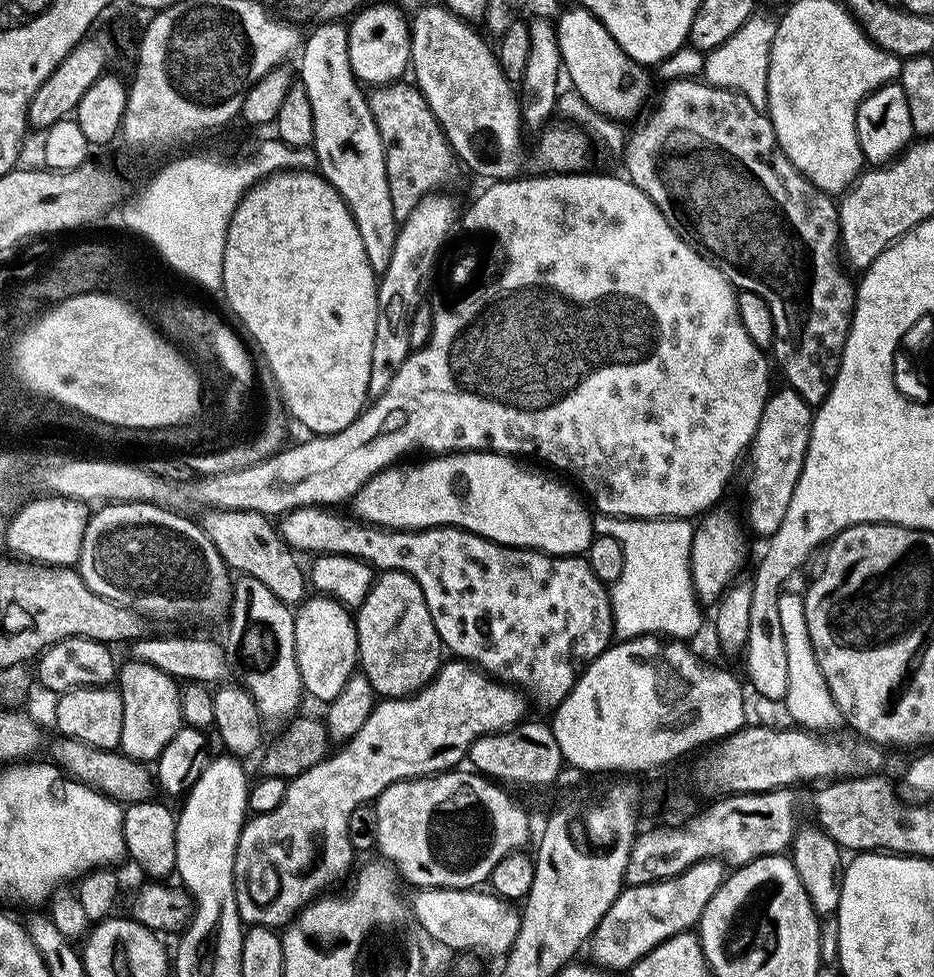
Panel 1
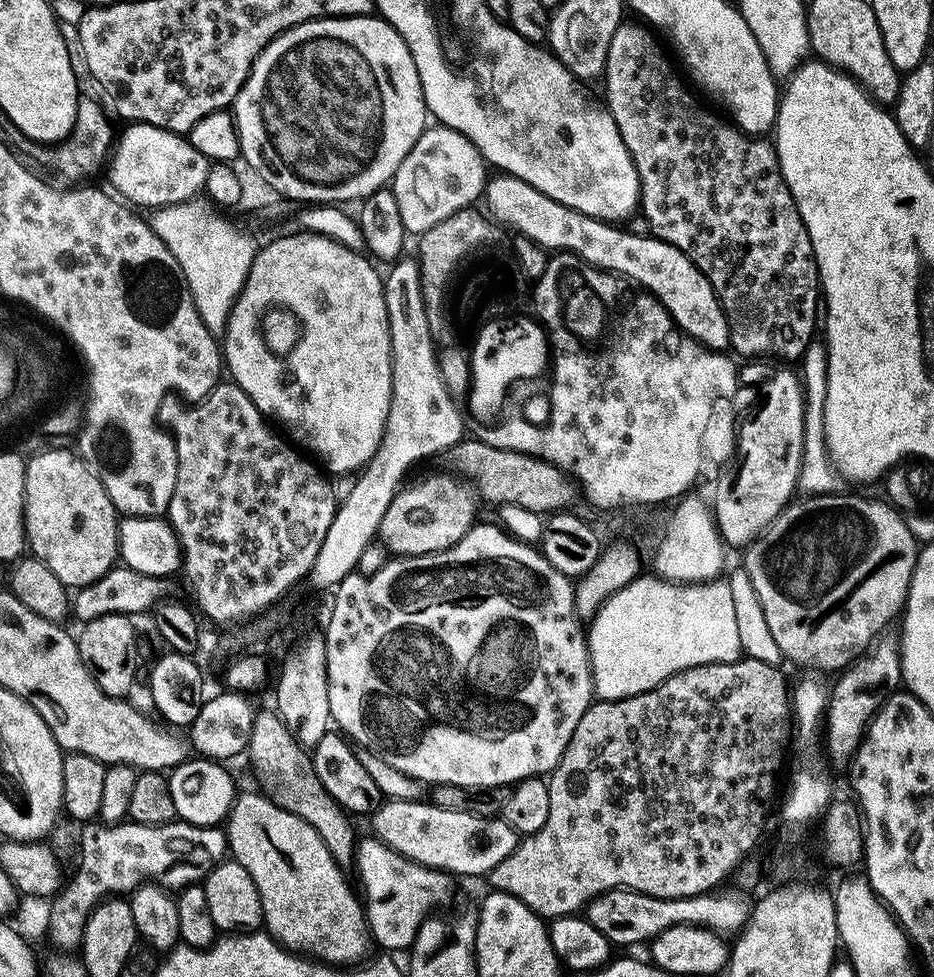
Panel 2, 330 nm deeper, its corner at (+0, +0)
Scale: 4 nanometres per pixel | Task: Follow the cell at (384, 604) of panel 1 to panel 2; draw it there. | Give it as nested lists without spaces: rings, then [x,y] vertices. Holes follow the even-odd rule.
[[[432,476],[429,480],[416,480],[412,485],[401,487],[386,514],[382,514],[379,543],[396,556],[430,554],[454,546],[478,520],[476,489],[471,483],[460,480],[452,476]]]

